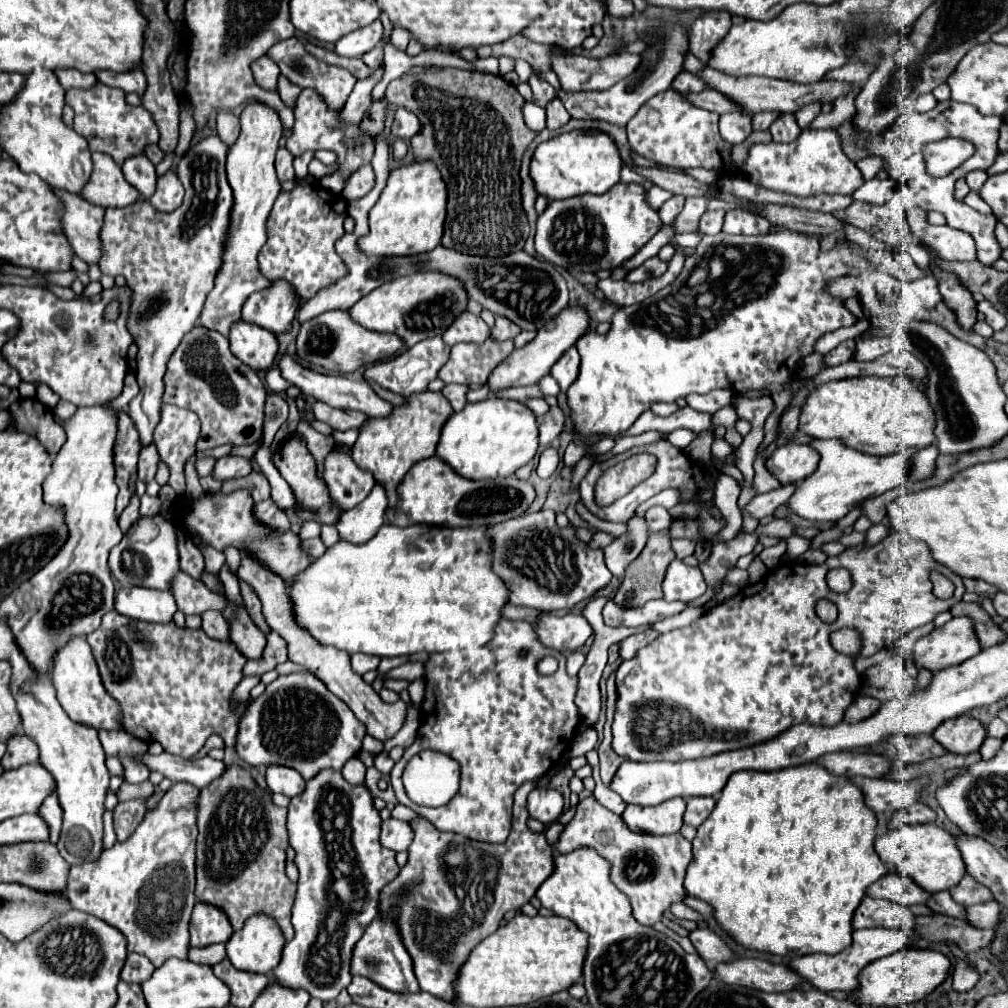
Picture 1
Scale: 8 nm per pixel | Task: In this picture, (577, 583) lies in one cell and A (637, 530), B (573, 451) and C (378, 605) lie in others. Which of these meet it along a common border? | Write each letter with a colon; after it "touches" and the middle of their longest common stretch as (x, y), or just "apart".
A: touches (606, 564)
B: apart
C: touches (492, 568)

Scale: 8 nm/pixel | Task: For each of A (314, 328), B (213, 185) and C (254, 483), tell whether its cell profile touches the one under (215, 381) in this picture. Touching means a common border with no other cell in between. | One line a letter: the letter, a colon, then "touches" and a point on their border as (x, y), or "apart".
A: apart
B: touches (169, 359)
C: apart

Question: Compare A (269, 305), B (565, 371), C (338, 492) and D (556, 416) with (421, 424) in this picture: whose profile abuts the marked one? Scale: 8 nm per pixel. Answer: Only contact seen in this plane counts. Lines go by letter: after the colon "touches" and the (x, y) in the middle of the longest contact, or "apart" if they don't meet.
A: apart
B: apart
C: touches (362, 469)
D: apart

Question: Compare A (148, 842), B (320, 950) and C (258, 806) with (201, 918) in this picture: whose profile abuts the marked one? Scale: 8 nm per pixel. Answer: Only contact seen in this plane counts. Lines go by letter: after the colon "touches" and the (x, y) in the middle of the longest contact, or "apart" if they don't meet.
A: touches (188, 923)
B: apart
C: touches (220, 911)

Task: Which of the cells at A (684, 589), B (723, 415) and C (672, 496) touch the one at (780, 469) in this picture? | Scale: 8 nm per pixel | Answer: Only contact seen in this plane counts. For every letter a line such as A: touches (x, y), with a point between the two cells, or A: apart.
A: apart
B: apart
C: apart

